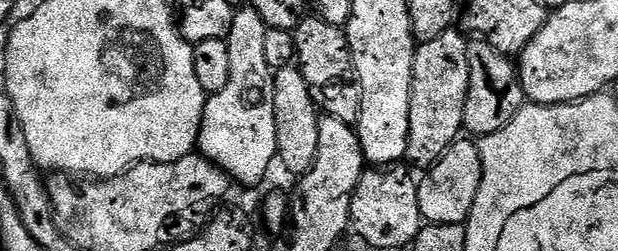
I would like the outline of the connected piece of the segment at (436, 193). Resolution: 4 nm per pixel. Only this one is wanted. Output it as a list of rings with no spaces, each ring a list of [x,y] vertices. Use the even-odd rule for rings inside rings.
[[[459,139],[447,153],[431,165],[426,178],[418,181],[418,198],[423,222],[431,225],[461,225],[470,218],[472,203],[476,203],[476,191],[480,191],[482,160],[473,140]]]

